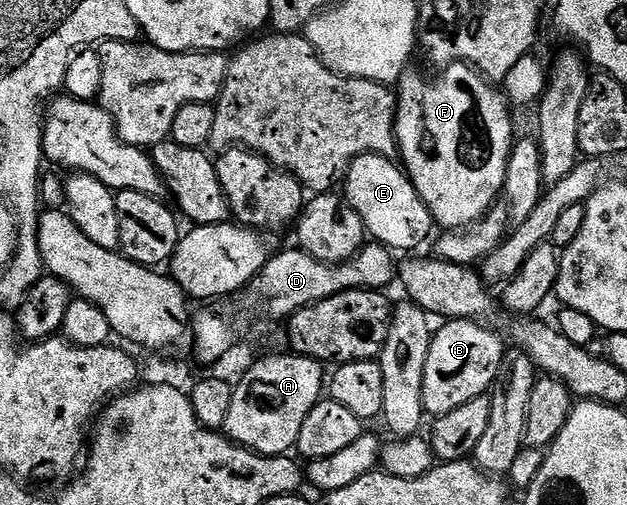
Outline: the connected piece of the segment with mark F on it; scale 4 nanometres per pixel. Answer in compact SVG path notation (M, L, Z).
M453 62L440 69L432 82L411 73L404 73L397 83L395 145L398 157L403 157L402 169L427 205L436 227L456 230L469 226L472 222L478 222L500 197L513 145L512 107L500 91L500 95L495 91L498 89L488 79L465 62Z

